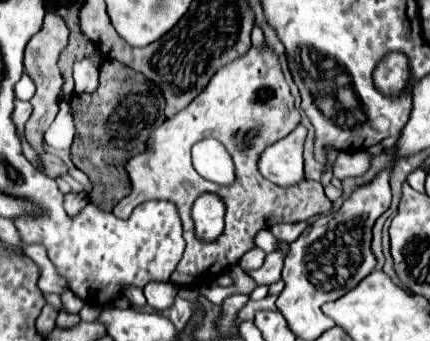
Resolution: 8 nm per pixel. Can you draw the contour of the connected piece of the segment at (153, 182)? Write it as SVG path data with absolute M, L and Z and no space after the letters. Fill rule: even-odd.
M252 47L246 55L242 55L242 59L222 67L222 71L210 79L206 89L186 109L178 111L172 119L166 119L158 129L152 131L146 151L134 155L126 163L132 191L114 205L112 213L120 219L126 219L138 203L152 199L172 201L184 225L186 249L170 277L170 283L176 287L202 287L208 281L214 281L230 265L236 265L240 257L254 247L252 239L260 229L268 229L276 223L308 221L330 211L332 203L324 195L320 182L303 179L299 185L276 187L258 171L258 155L268 145L292 133L298 123L300 113L294 109L294 97L284 81L278 57L270 47ZM206 137L216 137L228 145L228 153L236 165L236 181L228 187L212 187L212 183L202 179L190 163L192 145ZM202 191L218 193L226 201L226 227L214 243L200 243L194 237L190 207Z

